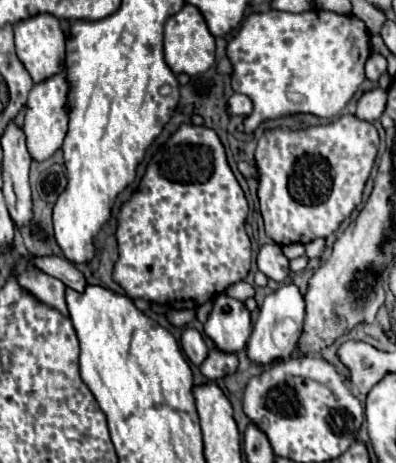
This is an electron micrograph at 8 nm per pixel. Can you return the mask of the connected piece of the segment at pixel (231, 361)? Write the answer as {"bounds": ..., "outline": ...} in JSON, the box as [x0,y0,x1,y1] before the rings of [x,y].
{"bounds":[200,351,238,379],"outline":[[[212,351],[206,361],[200,365],[200,371],[206,379],[224,379],[238,369],[238,357],[232,353],[222,353],[222,351]]]}

